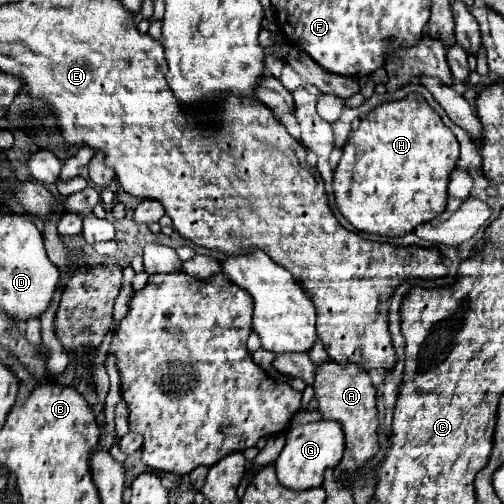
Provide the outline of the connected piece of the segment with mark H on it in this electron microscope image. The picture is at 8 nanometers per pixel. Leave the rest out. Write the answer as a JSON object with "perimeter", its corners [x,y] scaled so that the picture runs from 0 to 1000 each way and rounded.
{"perimeter":[[[812,187],[800,198],[764,202],[740,214],[696,266],[681,294],[681,310],[665,333],[661,385],[673,421],[716,460],[800,468],[823,448],[859,437],[883,417],[891,345],[907,329],[911,282],[879,246],[871,226],[831,187]]]}

